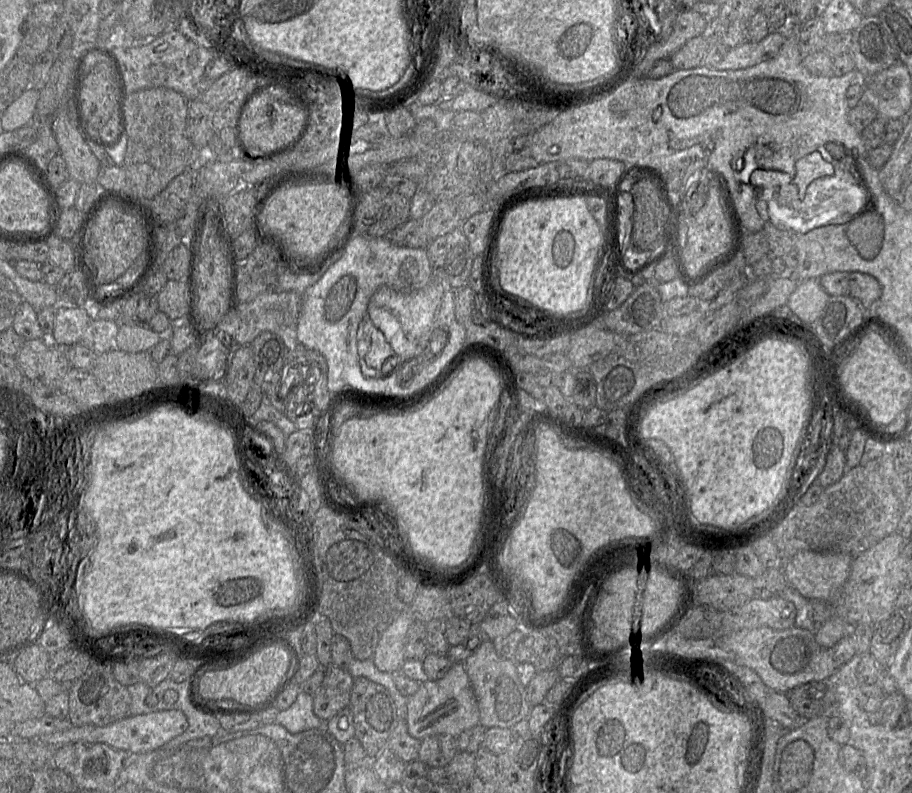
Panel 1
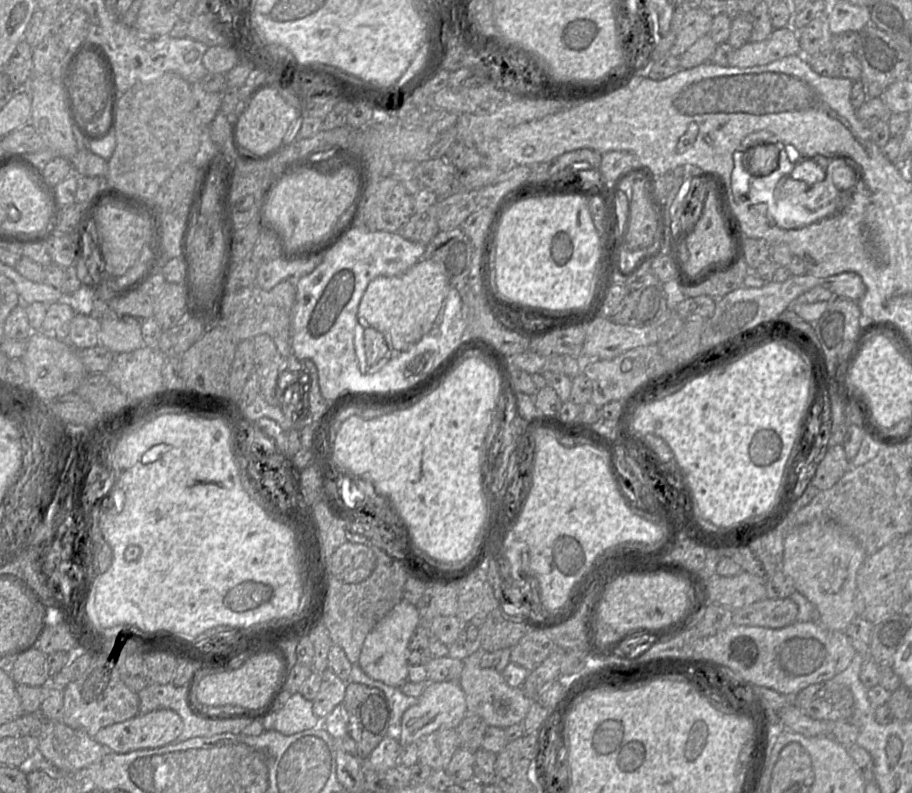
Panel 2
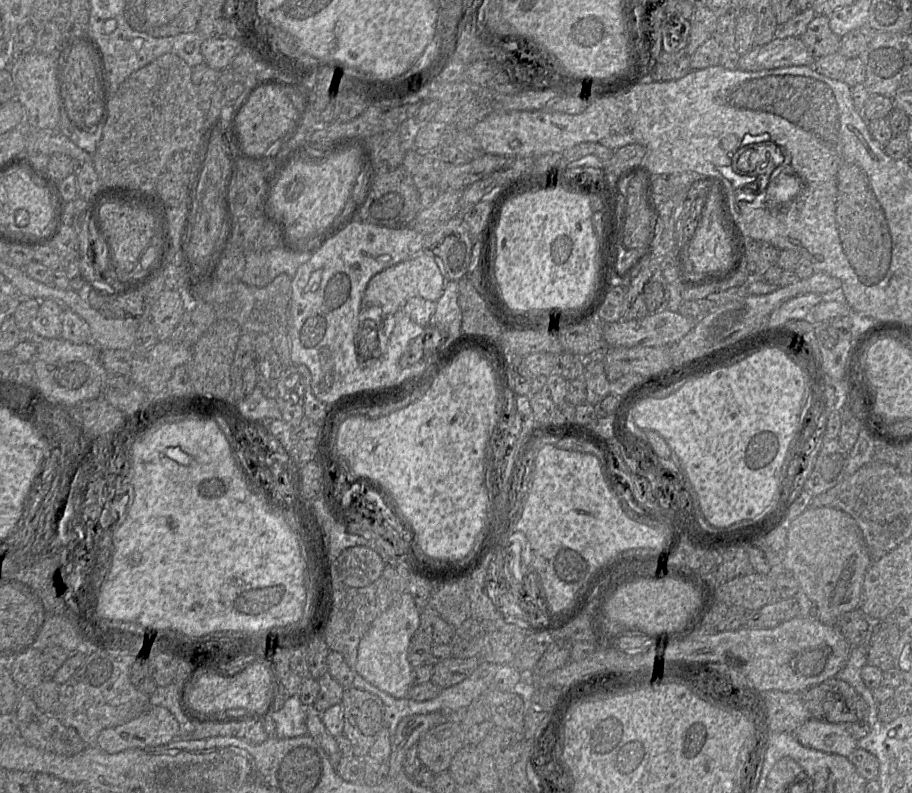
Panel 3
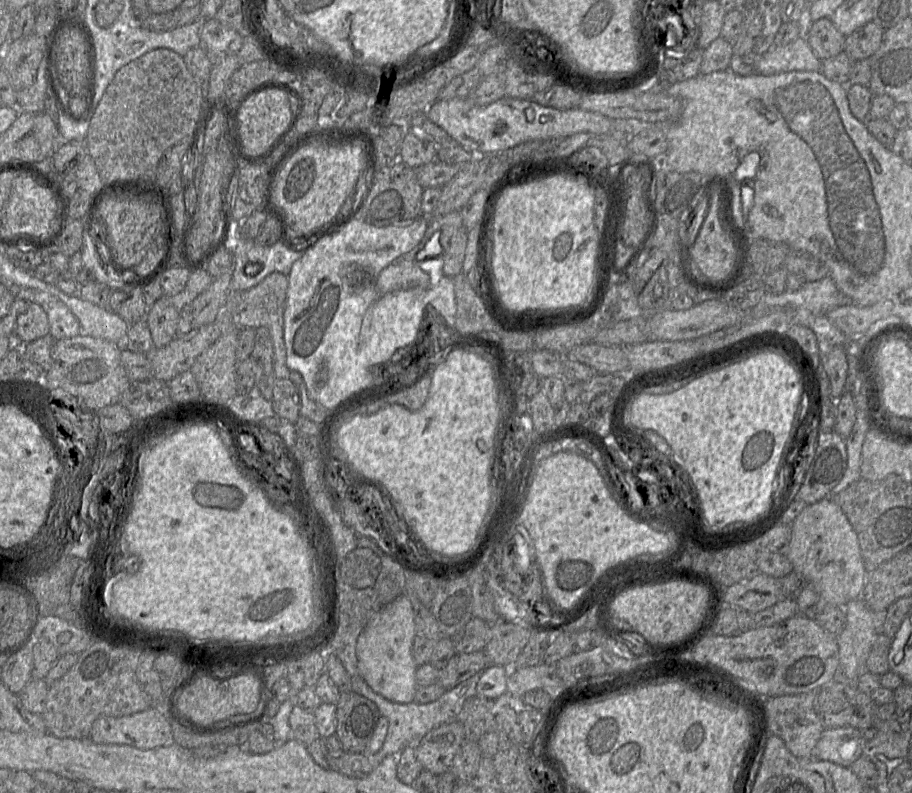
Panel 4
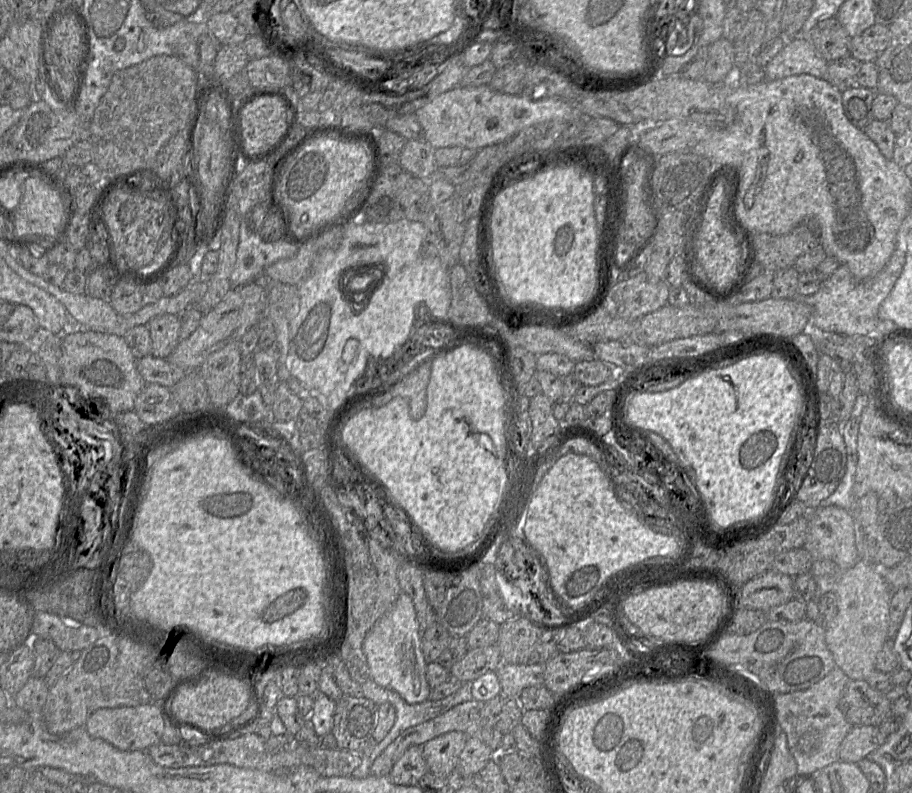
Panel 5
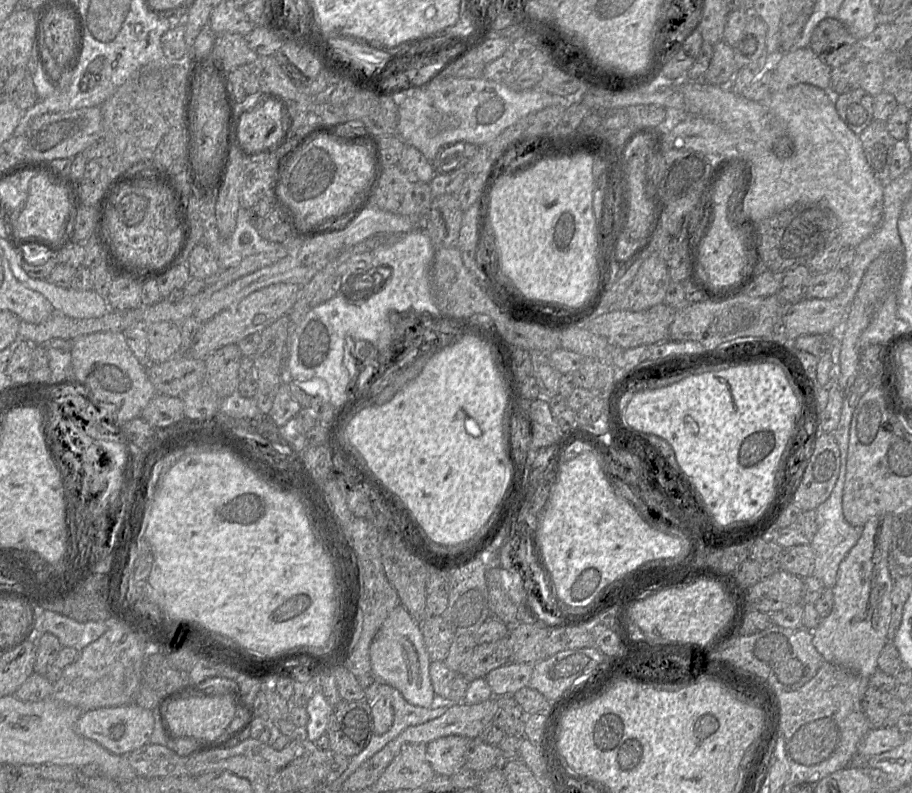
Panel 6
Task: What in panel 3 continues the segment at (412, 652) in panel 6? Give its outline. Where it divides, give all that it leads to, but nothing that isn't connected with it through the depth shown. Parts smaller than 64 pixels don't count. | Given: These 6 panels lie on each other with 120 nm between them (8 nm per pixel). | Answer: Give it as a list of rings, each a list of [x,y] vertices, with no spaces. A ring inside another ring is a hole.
[[[404,592],[387,610],[370,624],[358,645],[355,672],[376,688],[395,698],[409,695],[412,671],[408,647],[414,633],[420,628],[421,610],[408,592]]]

